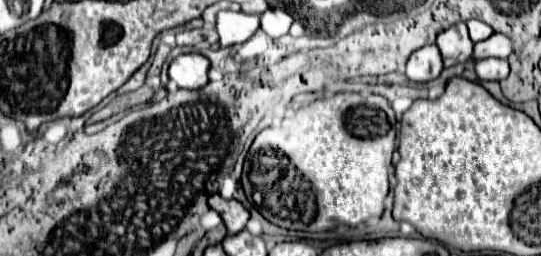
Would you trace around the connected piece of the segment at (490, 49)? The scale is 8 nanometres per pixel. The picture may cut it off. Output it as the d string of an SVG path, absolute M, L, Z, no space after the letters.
M495 32L485 42L477 42L475 44L473 60L481 60L481 58L509 58L511 54L513 54L511 38L505 36L505 34Z

